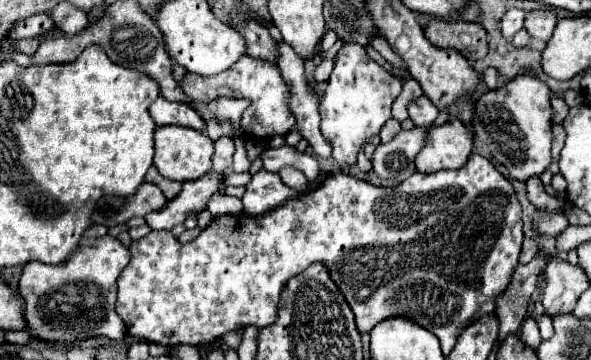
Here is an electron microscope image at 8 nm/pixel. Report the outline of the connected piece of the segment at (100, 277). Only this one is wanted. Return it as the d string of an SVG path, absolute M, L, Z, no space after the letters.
M105 235L97 239L83 237L79 247L63 263L27 263L19 277L19 295L25 303L23 315L29 335L53 343L73 343L89 337L121 339L125 325L115 311L117 277L129 259L129 249L115 237Z

